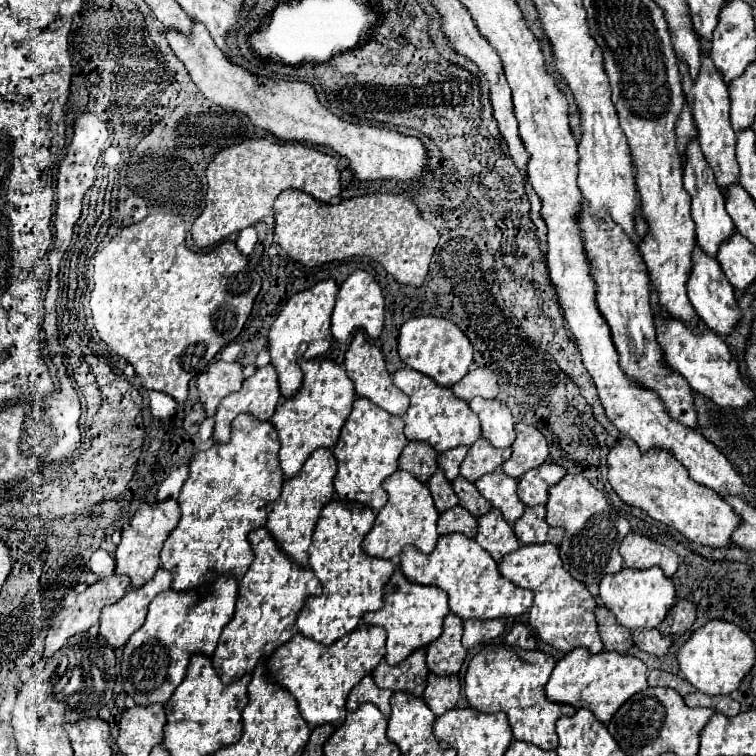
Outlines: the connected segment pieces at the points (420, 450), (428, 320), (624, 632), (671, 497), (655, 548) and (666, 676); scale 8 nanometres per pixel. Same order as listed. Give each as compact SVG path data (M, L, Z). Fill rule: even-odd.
M408 441L408 445L400 455L398 467L410 471L422 483L428 483L434 471L438 469L438 451L432 445Z
M414 317L400 327L398 355L408 367L422 371L438 385L452 387L468 373L474 349L470 339L464 335L464 331L452 321L440 317Z
M600 605L600 607L596 609L596 619L598 619L600 637L602 637L602 641L604 641L604 649L606 649L606 651L626 653L628 649L634 647L632 631L628 631L624 625L618 625L616 617L610 615L610 609L606 609L604 605Z
M620 437L618 445L608 453L608 481L624 503L640 507L652 519L680 531L686 539L714 549L732 547L732 533L738 529L740 517L722 499L722 495L690 481L686 469L682 469L670 453L656 449L642 453L634 441Z
M628 533L624 537L620 553L626 567L648 569L652 565L660 565L668 577L672 577L678 569L678 555L672 549L638 533Z
M660 669L650 671L650 675L648 675L648 685L650 685L650 687L670 687L670 689L678 691L682 697L686 697L686 695L690 695L690 693L696 691L694 685L690 685L686 679L682 679L682 677L678 677L678 675L672 675L672 673L668 673L668 671L660 671Z

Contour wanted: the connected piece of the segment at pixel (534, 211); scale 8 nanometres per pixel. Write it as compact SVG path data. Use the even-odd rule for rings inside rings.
M526 179L526 191L528 191L528 197L530 197L530 203L532 203L532 209L530 209L530 217L532 217L532 221L536 223L536 227L538 227L538 237L540 237L540 247L542 247L542 251L546 253L546 223L544 223L544 219L540 217L540 199L538 199L538 195L534 193L534 189L530 187L530 183L528 183L528 179Z

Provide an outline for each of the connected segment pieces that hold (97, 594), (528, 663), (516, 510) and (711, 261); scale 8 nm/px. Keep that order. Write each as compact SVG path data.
M112 573L110 577L106 577L106 579L102 579L102 581L96 581L96 583L94 583L94 585L90 585L84 593L80 593L80 595L78 595L78 599L76 599L76 603L74 603L74 607L62 609L62 611L56 615L56 619L54 619L54 623L52 623L50 631L48 631L46 647L44 647L44 653L42 653L42 655L44 655L44 657L52 657L58 649L62 649L62 647L64 647L64 643L66 643L72 635L82 633L82 631L88 631L94 623L98 623L98 617L100 617L102 607L106 607L106 605L116 603L118 599L122 599L122 595L126 593L128 585L130 585L130 579L128 579L126 575Z
M486 645L480 653L470 659L466 671L466 697L474 709L484 713L504 711L508 715L514 739L528 741L538 745L540 749L556 749L558 735L556 735L556 721L562 715L574 715L576 709L564 703L548 701L544 695L544 685L550 679L556 661L552 655L542 651L526 651L520 647L508 645Z
M502 471L488 473L476 481L476 487L494 507L502 511L504 519L510 525L518 521L518 517L522 517L522 511L526 507L520 503L520 497L518 497L518 481L512 479L510 475Z
M698 243L694 245L692 271L686 281L686 289L688 289L690 305L694 307L698 317L702 321L706 321L706 327L710 327L712 331L716 331L720 335L728 335L736 327L736 323L740 321L740 311L738 311L736 299L734 299L734 289L732 289L728 277L722 273L722 267L718 265L716 257L702 253L702 249L698 249Z

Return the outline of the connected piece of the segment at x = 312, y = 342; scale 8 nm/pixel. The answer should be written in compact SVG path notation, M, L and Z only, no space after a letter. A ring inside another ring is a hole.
M324 279L314 285L314 289L300 291L288 299L288 303L282 307L280 315L270 327L268 335L268 347L270 347L270 357L272 365L278 371L278 381L280 381L280 391L282 397L288 399L292 397L302 383L302 371L298 367L298 359L314 359L326 353L326 349L332 343L332 333L330 333L330 315L334 309L336 293L338 293L338 283L334 279Z

